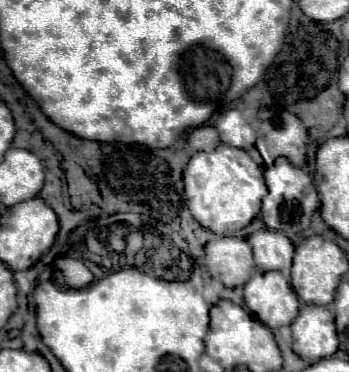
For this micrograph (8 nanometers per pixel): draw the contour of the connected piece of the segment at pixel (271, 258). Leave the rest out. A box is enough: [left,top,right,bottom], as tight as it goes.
[247,228,293,272]

